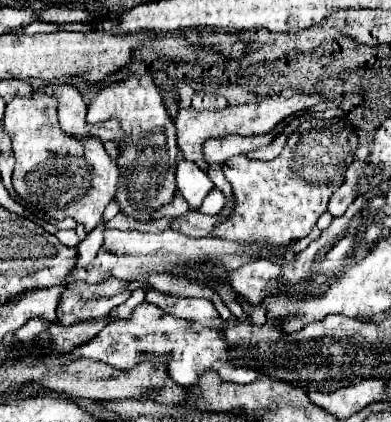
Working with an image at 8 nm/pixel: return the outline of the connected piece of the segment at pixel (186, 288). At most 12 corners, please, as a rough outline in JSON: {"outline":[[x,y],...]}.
{"outline":[[170,273],[147,282],[172,295],[212,300],[226,322],[236,320],[222,298],[204,284]]}

